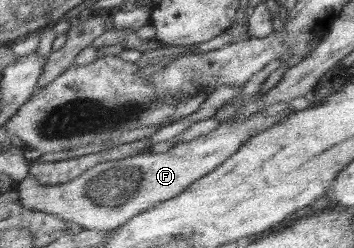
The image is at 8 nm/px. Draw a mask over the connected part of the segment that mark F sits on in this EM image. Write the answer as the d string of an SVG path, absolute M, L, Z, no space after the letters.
M289 101L271 104L255 113L245 122L221 122L214 130L189 141L179 142L163 153L145 152L117 161L99 163L63 185L41 185L33 174L28 174L20 183L18 191L21 203L32 210L52 213L77 222L85 230L110 231L125 225L125 222L147 210L183 193L191 184L209 175L237 153L241 145L273 124L284 123L295 114Z

